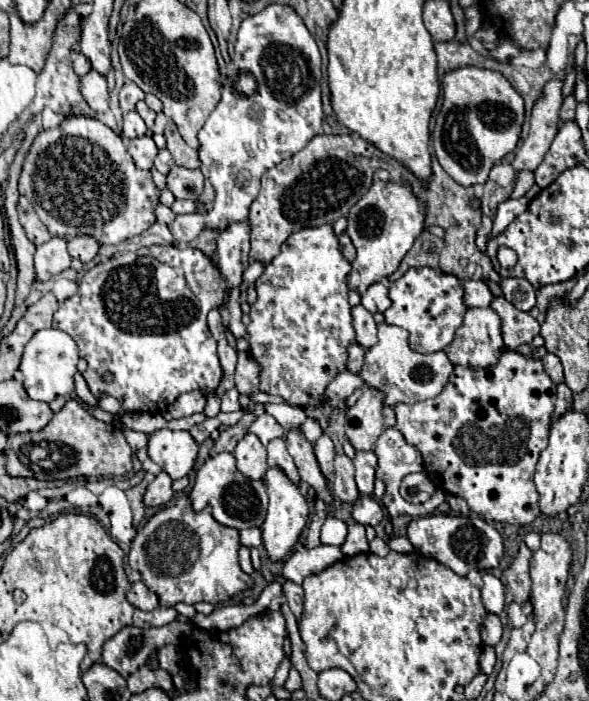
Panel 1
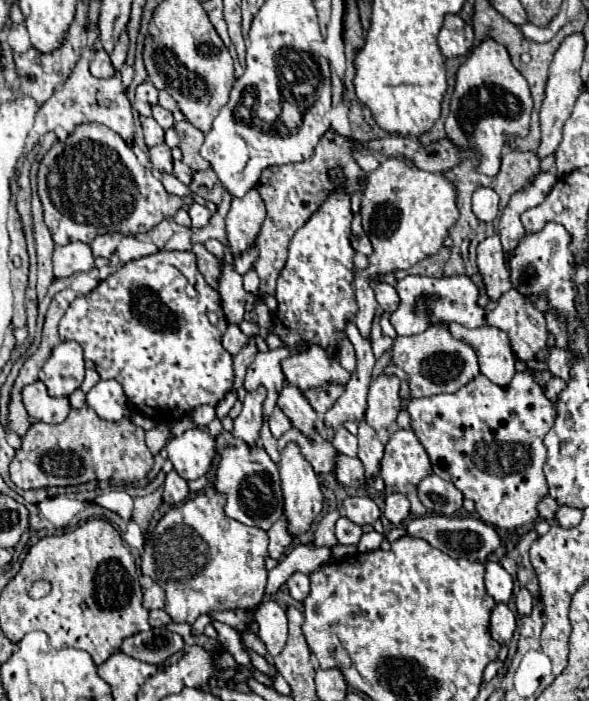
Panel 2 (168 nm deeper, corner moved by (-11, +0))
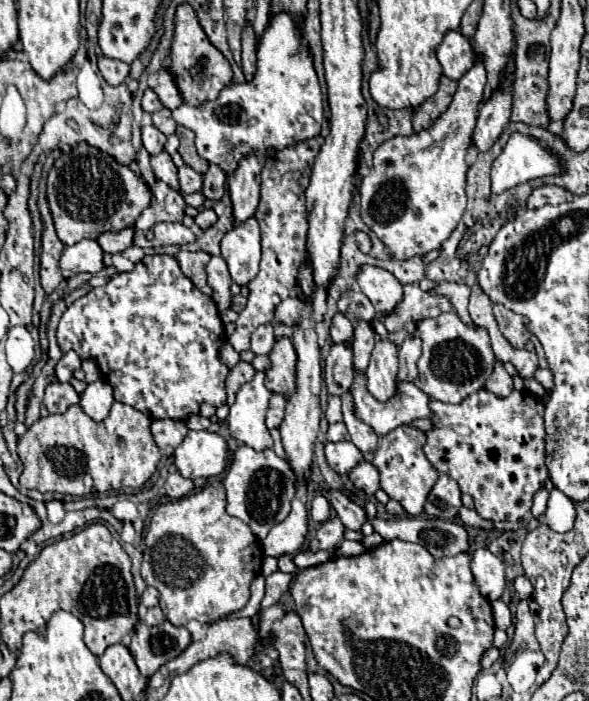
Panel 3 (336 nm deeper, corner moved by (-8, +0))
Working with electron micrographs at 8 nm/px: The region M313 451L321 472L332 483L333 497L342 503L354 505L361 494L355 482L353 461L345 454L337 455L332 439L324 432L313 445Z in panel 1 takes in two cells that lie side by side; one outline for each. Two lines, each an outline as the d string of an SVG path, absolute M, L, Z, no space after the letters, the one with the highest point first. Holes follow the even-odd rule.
M322 433L320 439L313 445L314 455L318 459L321 472L330 483L334 480L335 456L337 452L334 449L332 439L326 433Z
M345 454L335 456L334 480L331 483L333 497L342 503L354 505L361 498L355 482L355 466Z

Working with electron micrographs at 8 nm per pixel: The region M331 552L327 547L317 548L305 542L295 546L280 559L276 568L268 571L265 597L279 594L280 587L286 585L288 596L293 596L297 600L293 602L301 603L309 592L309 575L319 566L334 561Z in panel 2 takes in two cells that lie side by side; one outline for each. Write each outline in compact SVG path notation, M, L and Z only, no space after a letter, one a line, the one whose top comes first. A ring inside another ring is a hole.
M305 542L295 546L293 550L280 559L276 568L268 571L265 597L279 594L281 592L280 587L285 585L291 574L302 572L302 574L310 575L319 566L333 562L331 552L332 550L327 547L317 548L311 546L311 544L305 544Z
M295 572L291 574L285 583L288 587L288 596L295 598L295 603L301 603L307 596L310 588L310 579L308 574L302 574L302 572Z

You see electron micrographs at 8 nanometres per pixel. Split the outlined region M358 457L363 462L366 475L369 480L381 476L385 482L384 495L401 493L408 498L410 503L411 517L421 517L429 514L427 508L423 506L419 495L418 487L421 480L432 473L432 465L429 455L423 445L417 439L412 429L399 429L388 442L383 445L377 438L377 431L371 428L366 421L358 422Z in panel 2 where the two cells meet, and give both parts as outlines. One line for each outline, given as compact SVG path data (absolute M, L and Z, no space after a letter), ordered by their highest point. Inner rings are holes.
M366 421L358 422L358 457L363 462L369 480L378 476L380 460L384 456L384 445L377 438L377 431Z
M399 429L395 432L388 442L384 445L384 456L380 460L380 470L378 476L381 476L385 482L384 495L401 493L408 498L410 503L411 517L421 517L429 514L427 508L423 506L419 495L418 487L421 480L432 473L432 465L429 455L423 445L417 439L412 429Z

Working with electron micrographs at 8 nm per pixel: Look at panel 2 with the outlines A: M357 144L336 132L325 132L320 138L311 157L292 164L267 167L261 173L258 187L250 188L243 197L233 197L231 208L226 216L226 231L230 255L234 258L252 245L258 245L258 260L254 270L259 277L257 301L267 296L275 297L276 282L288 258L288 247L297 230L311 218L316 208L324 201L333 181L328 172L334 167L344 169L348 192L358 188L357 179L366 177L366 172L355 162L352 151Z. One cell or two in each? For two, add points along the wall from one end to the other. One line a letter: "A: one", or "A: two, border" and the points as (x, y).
A: two, border (258, 187), (258, 192), (265, 207), (265, 216), (255, 241)

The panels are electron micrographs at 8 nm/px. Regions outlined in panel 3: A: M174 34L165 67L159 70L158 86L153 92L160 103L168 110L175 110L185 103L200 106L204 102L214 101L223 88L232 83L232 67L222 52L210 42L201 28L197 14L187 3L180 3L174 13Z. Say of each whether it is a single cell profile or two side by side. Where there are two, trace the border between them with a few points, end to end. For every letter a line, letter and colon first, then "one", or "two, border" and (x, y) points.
A: two, border (165, 66), (171, 74), (183, 102)

